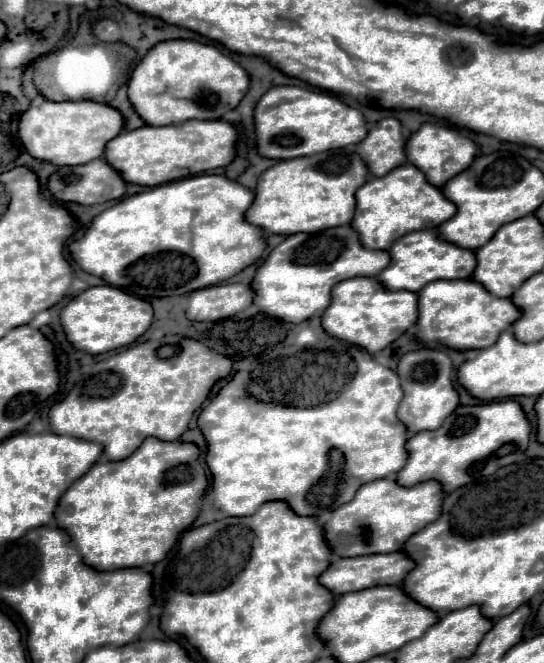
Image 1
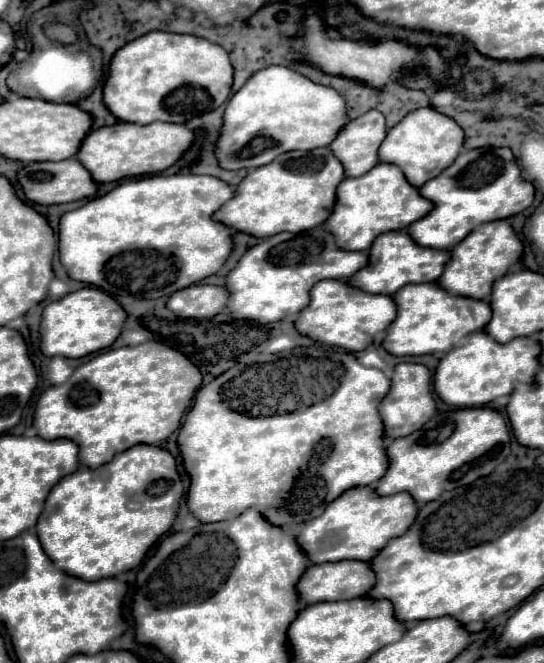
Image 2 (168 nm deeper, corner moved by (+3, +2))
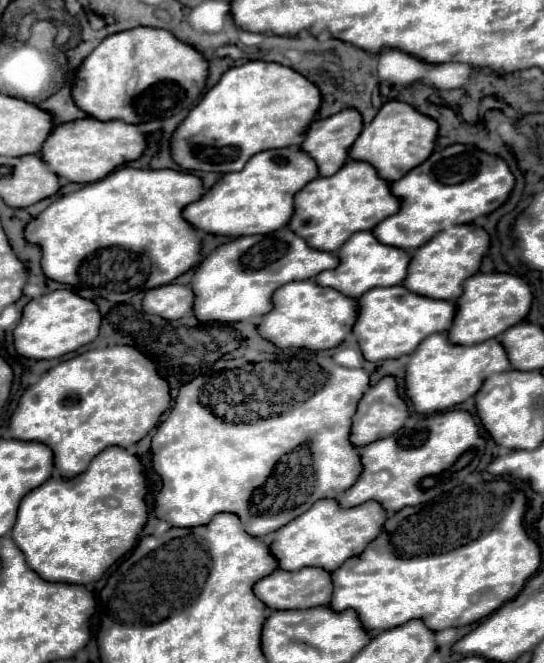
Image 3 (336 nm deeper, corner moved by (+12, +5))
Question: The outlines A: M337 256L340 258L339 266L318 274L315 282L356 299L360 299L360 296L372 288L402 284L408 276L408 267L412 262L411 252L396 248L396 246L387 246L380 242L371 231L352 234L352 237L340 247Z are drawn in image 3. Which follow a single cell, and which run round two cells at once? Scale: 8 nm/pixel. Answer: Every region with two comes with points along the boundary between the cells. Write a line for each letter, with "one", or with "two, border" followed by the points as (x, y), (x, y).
A: one

